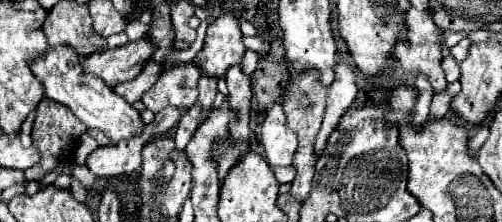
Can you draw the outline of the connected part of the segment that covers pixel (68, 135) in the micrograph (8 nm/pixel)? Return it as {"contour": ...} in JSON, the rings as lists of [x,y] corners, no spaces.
{"contour":[[[43,98],[37,106],[37,114],[35,114],[35,120],[33,120],[33,144],[37,146],[39,154],[41,154],[41,160],[25,170],[25,178],[27,182],[35,180],[35,182],[41,182],[45,178],[45,174],[53,172],[59,164],[67,164],[67,162],[73,162],[75,158],[75,148],[79,144],[79,138],[81,134],[87,132],[87,126],[63,104],[57,104],[53,102],[51,98]]]}

